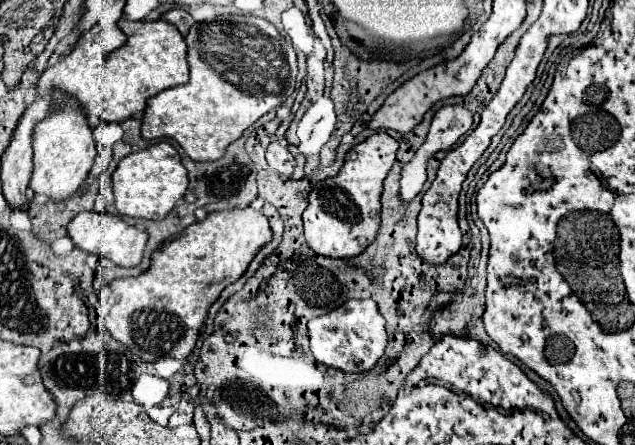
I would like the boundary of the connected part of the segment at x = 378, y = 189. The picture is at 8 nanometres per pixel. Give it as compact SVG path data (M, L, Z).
M386 131L374 133L348 151L346 163L336 177L316 183L310 193L310 203L302 215L306 243L316 255L352 259L364 253L364 249L376 239L380 227L382 181L396 161L396 151L396 139L392 139Z

